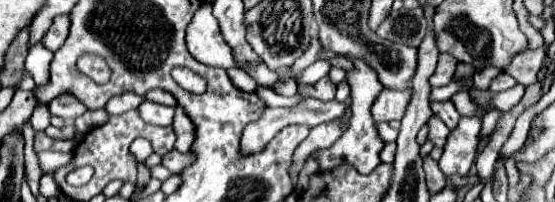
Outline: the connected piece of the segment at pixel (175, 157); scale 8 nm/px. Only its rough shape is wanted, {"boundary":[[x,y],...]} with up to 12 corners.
{"boundary":[[176,148],[162,156],[170,172],[180,174],[194,160],[190,152],[180,154]]}

